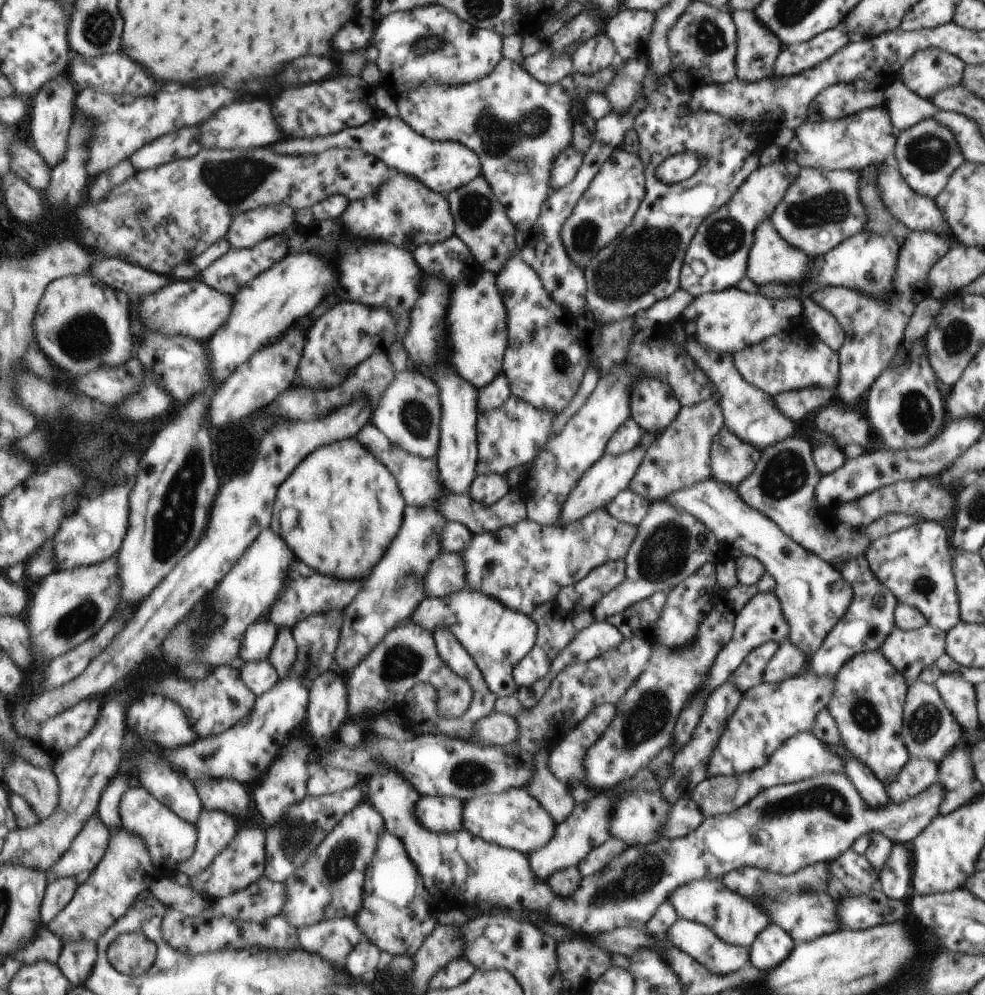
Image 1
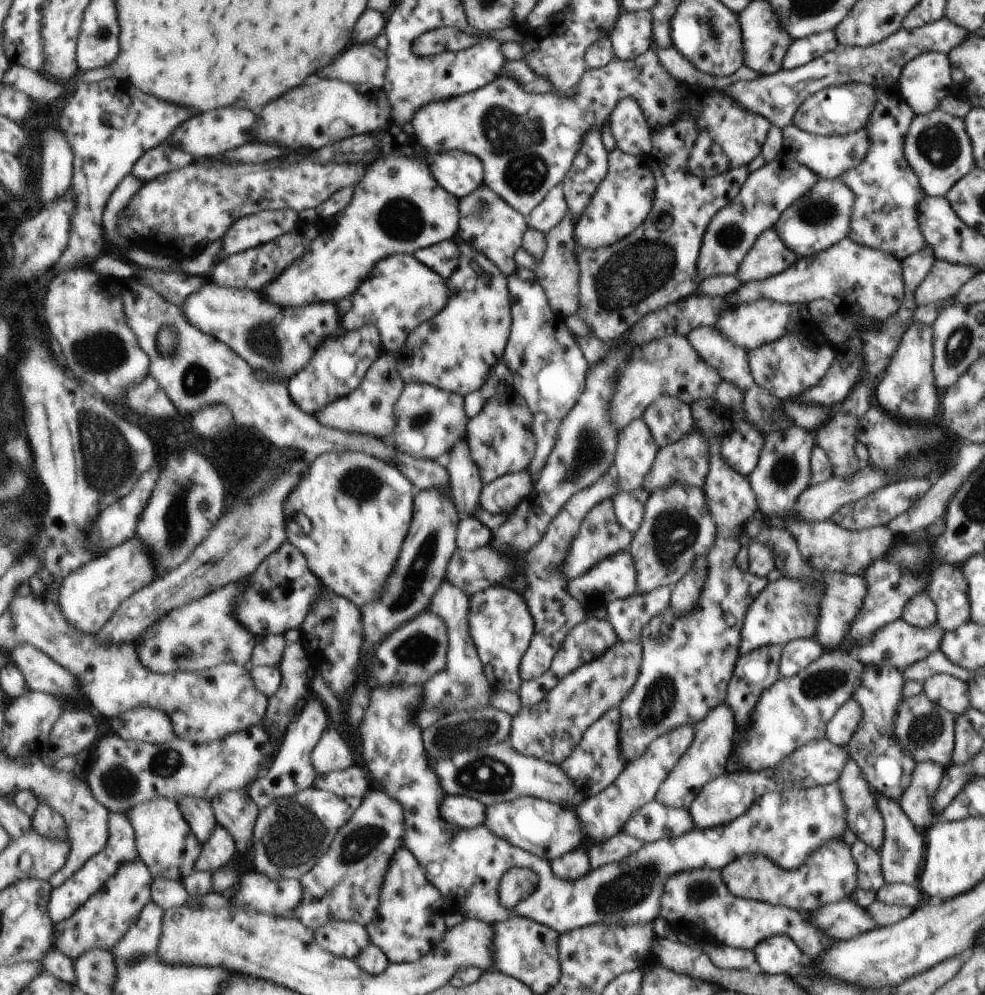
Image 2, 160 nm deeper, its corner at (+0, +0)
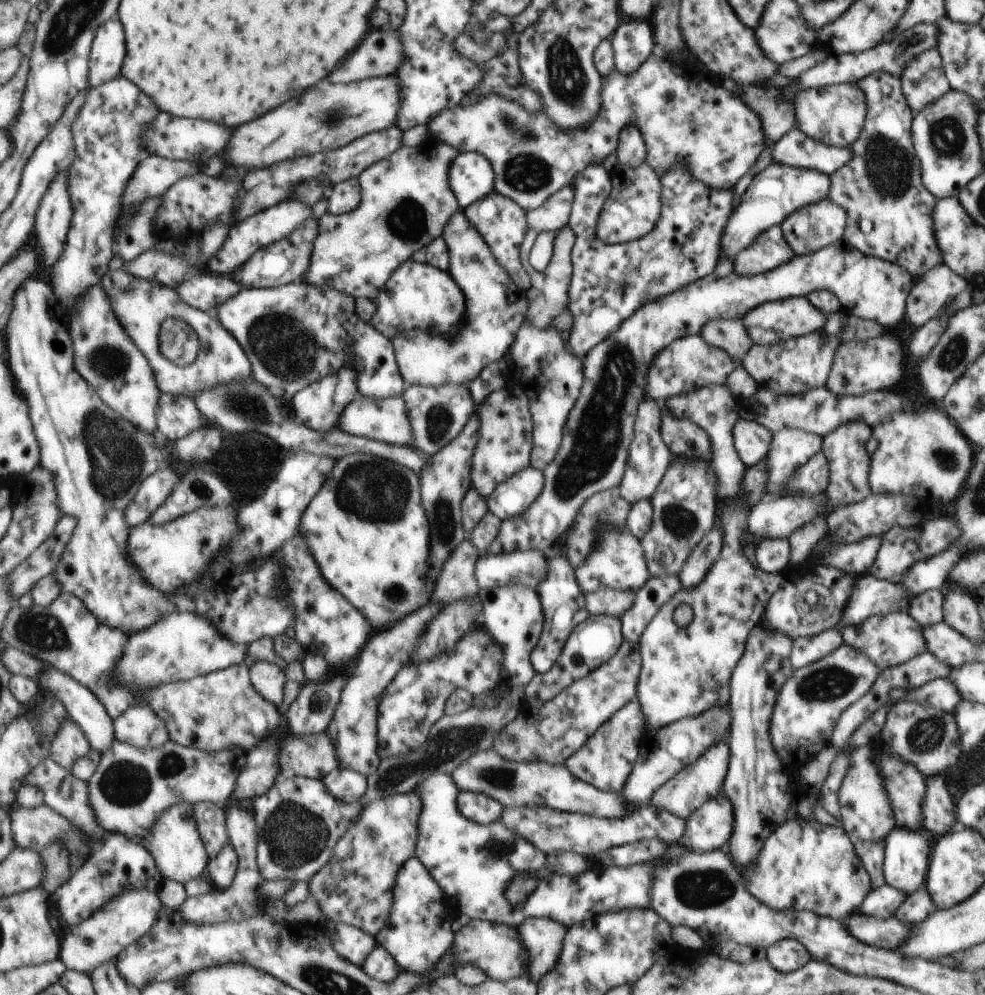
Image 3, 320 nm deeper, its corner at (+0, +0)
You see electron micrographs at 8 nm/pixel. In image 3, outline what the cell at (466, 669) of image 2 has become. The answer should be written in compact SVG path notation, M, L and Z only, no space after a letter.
M467 537L443 565L433 601L443 600L449 604L461 599L477 599L481 589L476 577L480 556L478 546Z

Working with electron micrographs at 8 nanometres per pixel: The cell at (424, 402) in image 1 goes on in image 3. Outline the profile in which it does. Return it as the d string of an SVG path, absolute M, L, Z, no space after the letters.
M444 384L438 387L409 386L403 394L416 436L413 448L424 456L434 455L451 444L466 428L477 404L467 385Z

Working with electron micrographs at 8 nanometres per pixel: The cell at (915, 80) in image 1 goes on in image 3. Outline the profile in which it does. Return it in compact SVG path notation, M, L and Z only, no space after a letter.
M937 49L926 50L907 62L899 78L903 95L913 113L945 96L951 89Z

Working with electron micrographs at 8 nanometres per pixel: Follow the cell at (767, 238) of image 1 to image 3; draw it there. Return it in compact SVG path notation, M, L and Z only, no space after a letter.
M775 225L758 234L747 248L737 253L732 265L735 274L753 276L773 270L794 255L783 238L780 225Z

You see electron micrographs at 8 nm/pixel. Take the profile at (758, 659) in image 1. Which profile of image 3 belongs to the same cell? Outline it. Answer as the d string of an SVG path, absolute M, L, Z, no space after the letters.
M757 623L749 631L742 655L730 674L730 698L727 708L732 722L730 736L725 742L729 746L729 766L721 793L733 806L733 832L730 833L729 843L725 845L724 850L730 855L739 871L746 871L756 866L764 841L788 818L788 809L793 798L788 786L789 780L784 773L784 762L774 751L770 734L776 699L783 684L793 674L794 669L790 662L792 646L791 637L775 629L768 631L761 623Z

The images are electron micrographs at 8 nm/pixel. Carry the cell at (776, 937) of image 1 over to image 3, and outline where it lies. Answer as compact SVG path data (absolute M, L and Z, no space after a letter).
M783 939L765 949L767 960L775 970L793 973L811 962L811 954L797 939Z

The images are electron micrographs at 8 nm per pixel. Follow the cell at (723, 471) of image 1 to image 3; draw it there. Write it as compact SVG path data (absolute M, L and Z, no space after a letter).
M739 417L733 428L734 449L745 467L757 464L766 456L771 439L772 433L755 421Z

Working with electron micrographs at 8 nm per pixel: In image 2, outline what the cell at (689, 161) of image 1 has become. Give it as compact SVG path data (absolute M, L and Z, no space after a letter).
M654 47L653 50L647 49L633 61L613 58L601 68L587 68L576 87L576 96L570 99L555 95L554 92L544 95L528 93L523 90L519 81L502 74L482 89L448 101L432 103L423 108L412 122L416 132L414 136L416 143L431 153L456 150L478 156L485 166L485 184L511 203L515 210L522 212L525 217L529 217L546 200L555 185L563 182L573 166L575 156L583 146L587 132L591 129L599 131L608 123L615 106L625 97L636 100L650 129L661 129L669 125L686 108L697 115L697 122L694 123L696 137L687 158L683 160L683 170L689 171L691 175L710 178L727 173L731 168L746 167L755 160L761 150L761 144L766 142L765 136L769 136L767 134L767 130L770 130L769 121L753 111L740 107L734 98L723 91L678 81L674 76L670 76L664 56L660 55Z

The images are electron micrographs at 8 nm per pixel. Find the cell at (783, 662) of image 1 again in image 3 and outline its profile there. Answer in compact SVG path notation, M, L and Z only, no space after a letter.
M838 628L821 631L818 635L793 639L790 662L793 669L813 664L844 644Z

